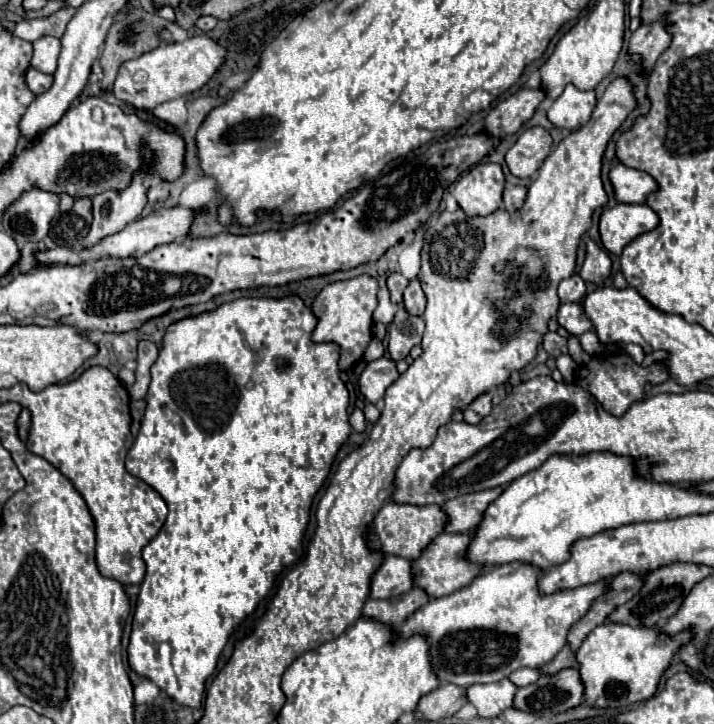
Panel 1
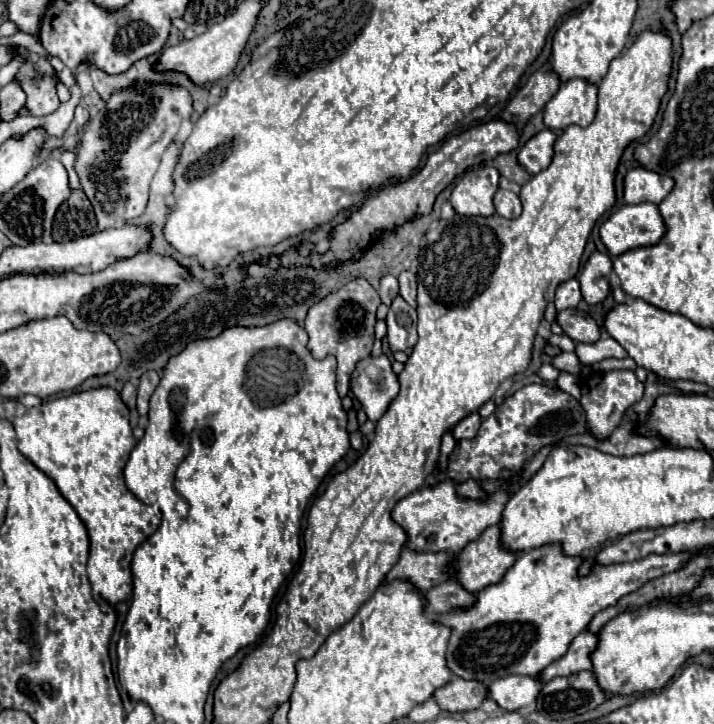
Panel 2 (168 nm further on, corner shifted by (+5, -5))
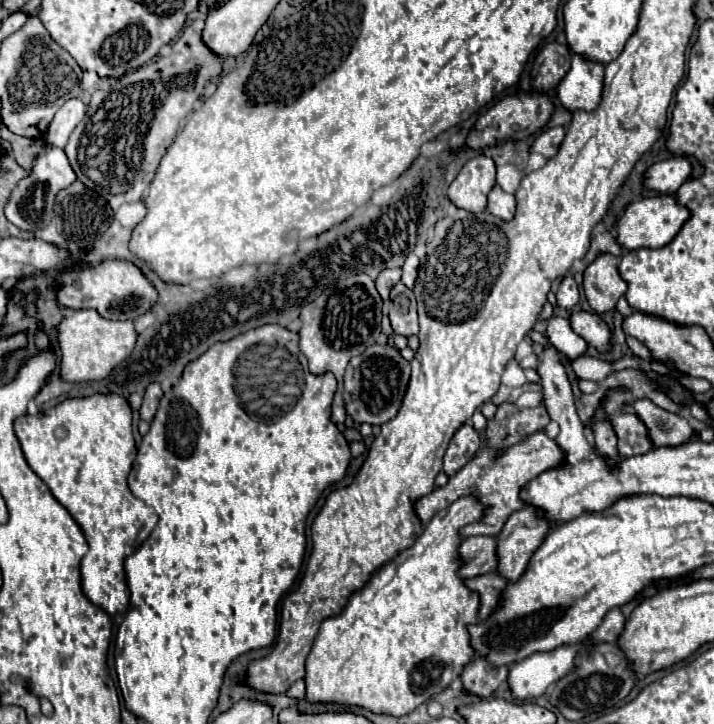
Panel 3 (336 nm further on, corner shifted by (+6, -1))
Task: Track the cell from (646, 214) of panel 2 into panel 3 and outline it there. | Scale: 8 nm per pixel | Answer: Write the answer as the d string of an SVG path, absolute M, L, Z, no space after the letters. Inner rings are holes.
M661 195L661 197L647 197L641 201L635 201L627 207L623 217L617 223L617 241L625 245L627 249L639 249L639 247L665 247L673 241L673 237L679 233L679 229L685 225L685 221L691 217L689 209L685 205L679 205L675 195Z

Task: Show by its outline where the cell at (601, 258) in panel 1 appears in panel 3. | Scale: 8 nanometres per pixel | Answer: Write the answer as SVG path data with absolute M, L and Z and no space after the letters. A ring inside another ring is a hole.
M599 255L587 269L585 269L585 295L587 295L587 301L591 305L591 309L597 313L597 315L603 315L603 313L609 313L617 307L617 301L619 297L625 295L627 291L627 281L621 279L619 275L619 269L617 269L619 261L617 257L613 255Z

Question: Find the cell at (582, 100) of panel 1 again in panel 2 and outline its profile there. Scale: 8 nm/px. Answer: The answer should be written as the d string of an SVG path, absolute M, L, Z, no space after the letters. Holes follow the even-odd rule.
M582 79L564 83L544 107L544 125L548 129L566 129L568 125L588 127L596 115L596 85Z

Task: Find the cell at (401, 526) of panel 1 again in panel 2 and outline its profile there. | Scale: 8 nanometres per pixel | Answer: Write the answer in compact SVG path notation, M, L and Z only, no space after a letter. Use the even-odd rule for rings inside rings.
M518 477L506 479L506 481L482 481L480 485L488 491L484 499L472 501L472 499L460 499L456 495L456 485L454 483L440 483L440 485L424 485L422 489L416 489L408 497L400 499L396 507L392 509L392 521L398 523L406 535L406 549L410 551L432 551L432 553L454 553L468 543L468 539L476 539L484 527L498 525L500 515L504 509L504 503L508 501L508 491L500 491L504 483L516 481Z

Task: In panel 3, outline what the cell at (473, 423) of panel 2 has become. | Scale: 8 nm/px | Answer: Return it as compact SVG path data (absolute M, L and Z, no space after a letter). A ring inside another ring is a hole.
M463 425L451 439L447 453L443 457L443 471L447 477L453 477L463 465L467 465L479 451L481 441L477 431L471 425Z

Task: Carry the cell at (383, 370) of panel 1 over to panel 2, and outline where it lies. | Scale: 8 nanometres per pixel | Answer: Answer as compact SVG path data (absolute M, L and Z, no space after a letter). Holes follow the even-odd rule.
M386 355L368 357L358 363L350 379L350 389L354 397L362 403L370 421L378 421L388 403L398 395L398 379L390 367Z

